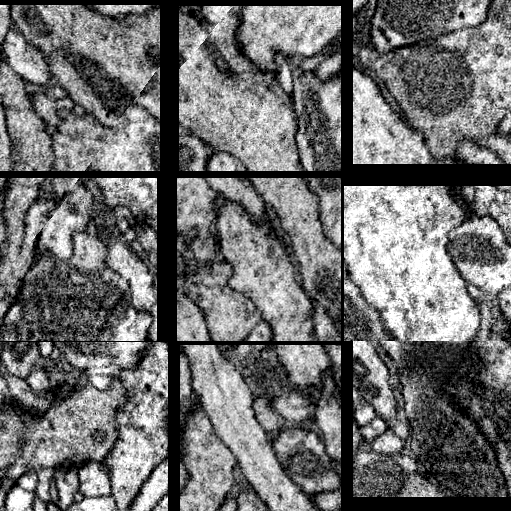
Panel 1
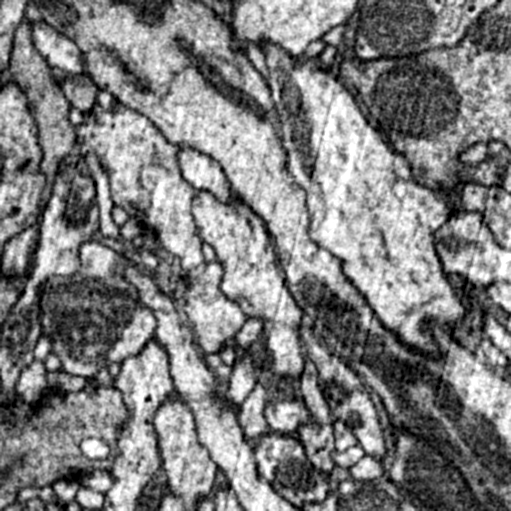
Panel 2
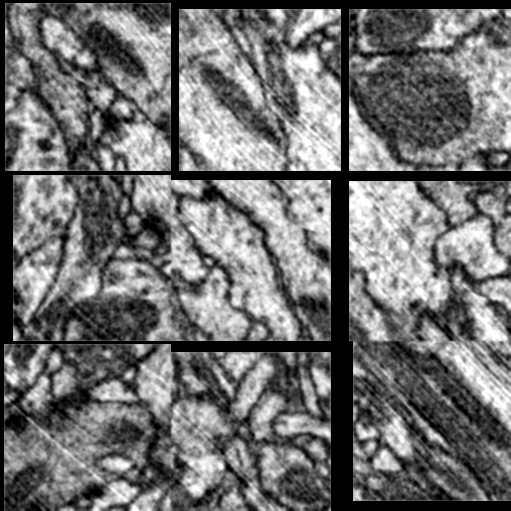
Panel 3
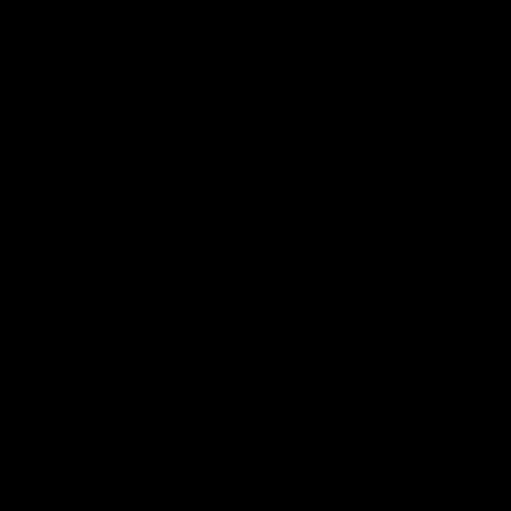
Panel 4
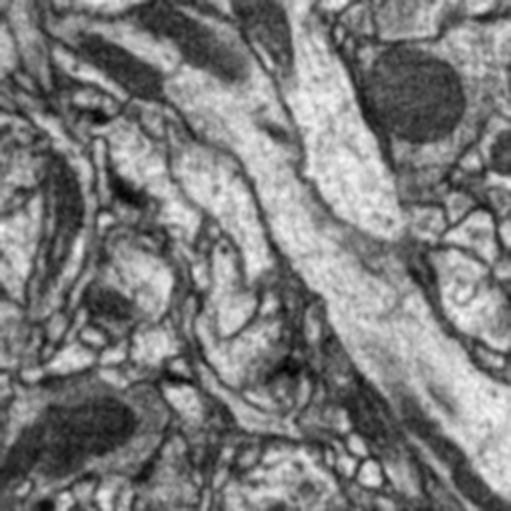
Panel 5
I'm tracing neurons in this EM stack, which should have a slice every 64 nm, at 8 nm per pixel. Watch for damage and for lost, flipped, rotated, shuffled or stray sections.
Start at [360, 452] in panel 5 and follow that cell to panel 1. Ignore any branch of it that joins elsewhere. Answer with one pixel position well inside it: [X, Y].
[364, 412]

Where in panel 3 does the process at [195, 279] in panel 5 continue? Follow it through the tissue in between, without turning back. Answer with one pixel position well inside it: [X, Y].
[160, 193]

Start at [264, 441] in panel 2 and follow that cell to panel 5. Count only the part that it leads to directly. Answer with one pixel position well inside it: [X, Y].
[293, 484]

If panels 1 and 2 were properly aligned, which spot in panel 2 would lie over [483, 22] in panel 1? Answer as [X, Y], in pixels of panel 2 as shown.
[462, 41]

